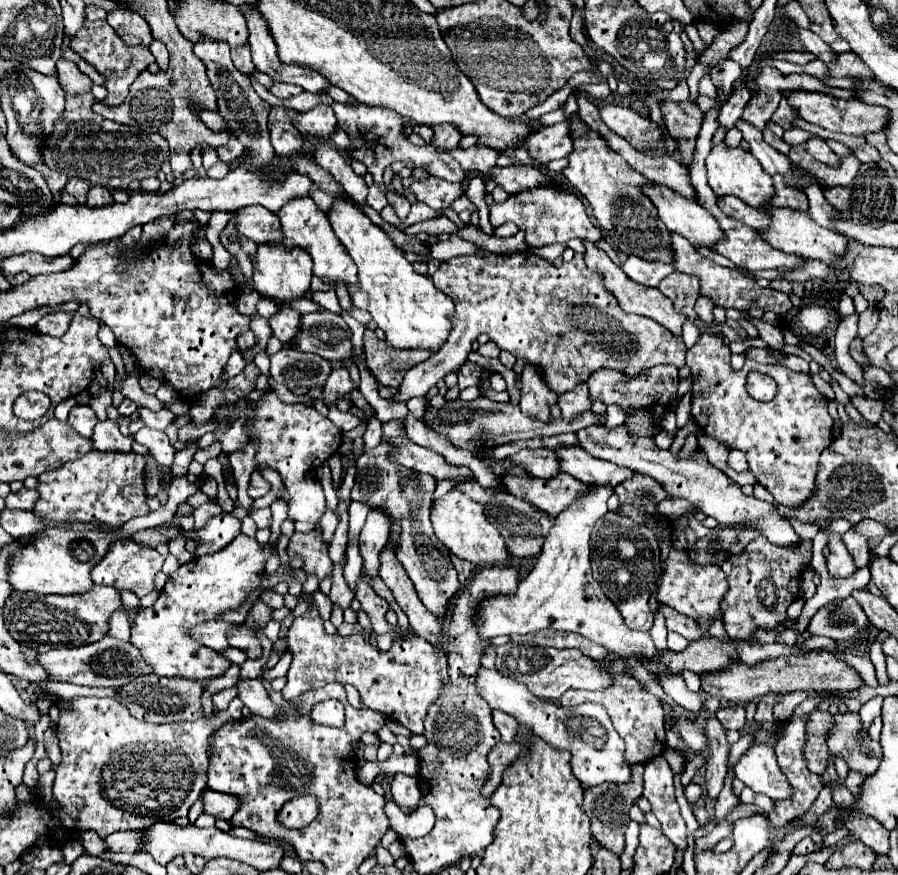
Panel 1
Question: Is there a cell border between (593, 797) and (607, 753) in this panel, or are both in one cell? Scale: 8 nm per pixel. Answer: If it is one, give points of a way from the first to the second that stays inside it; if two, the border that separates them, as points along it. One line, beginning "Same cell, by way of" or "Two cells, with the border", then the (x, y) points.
Two cells, with the border (585, 787), (599, 786), (603, 783), (614, 783), (619, 785), (627, 784), (628, 782), (631, 782), (633, 780), (632, 767)

